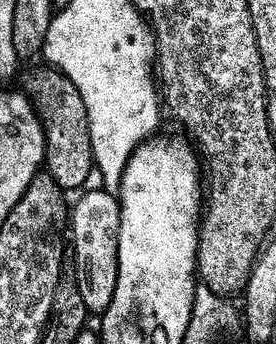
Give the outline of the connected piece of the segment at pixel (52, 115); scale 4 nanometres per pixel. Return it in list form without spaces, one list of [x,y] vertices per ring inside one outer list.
[[[43,69],[36,71],[22,87],[23,94],[28,96],[36,116],[44,130],[44,140],[48,146],[46,156],[46,172],[57,183],[61,191],[80,193],[89,186],[88,178],[94,175],[92,157],[92,138],[90,137],[90,121],[86,113],[86,105],[75,85],[60,71]]]

